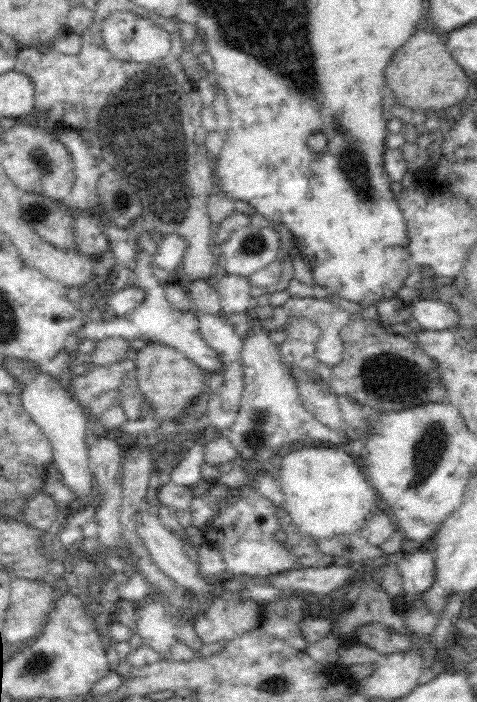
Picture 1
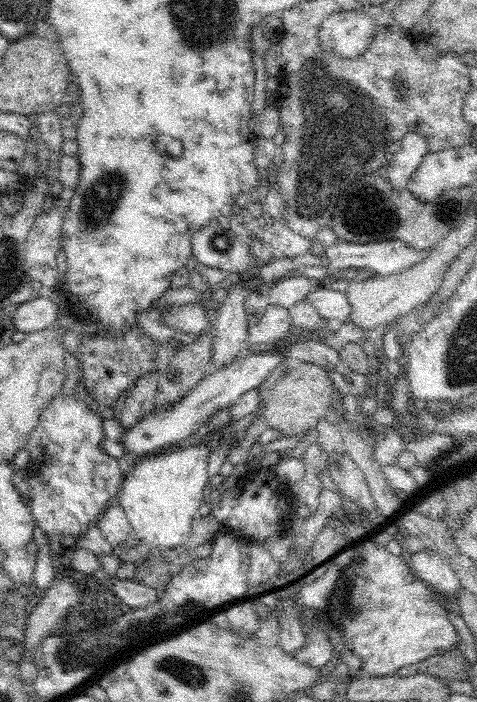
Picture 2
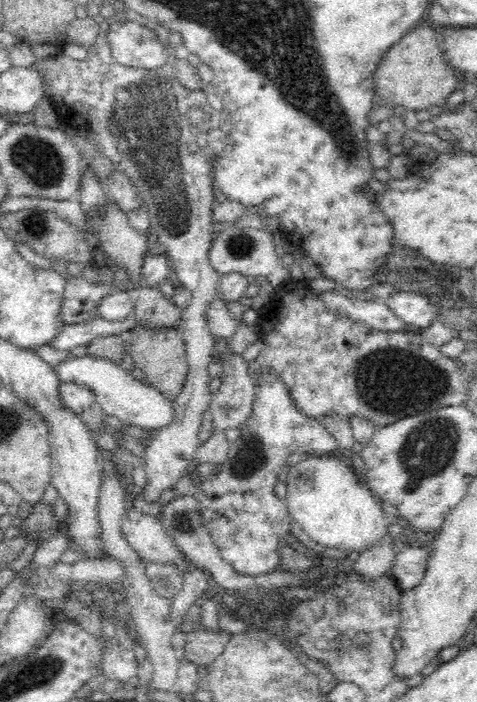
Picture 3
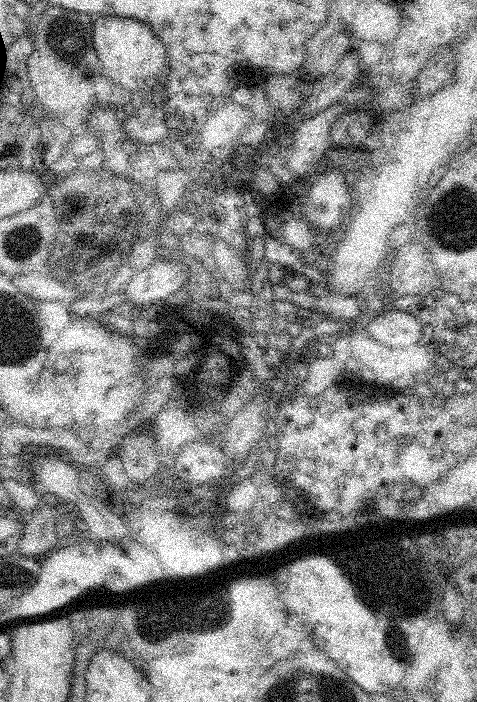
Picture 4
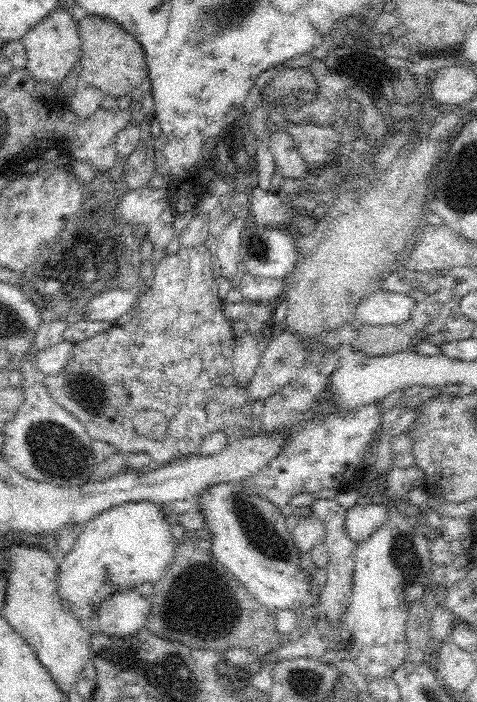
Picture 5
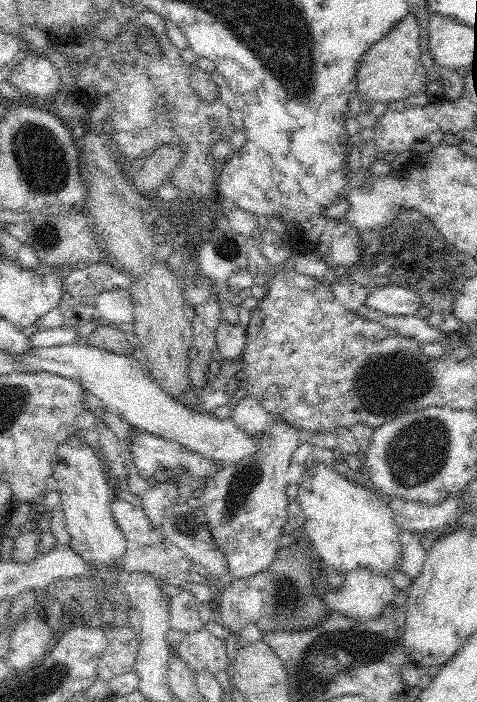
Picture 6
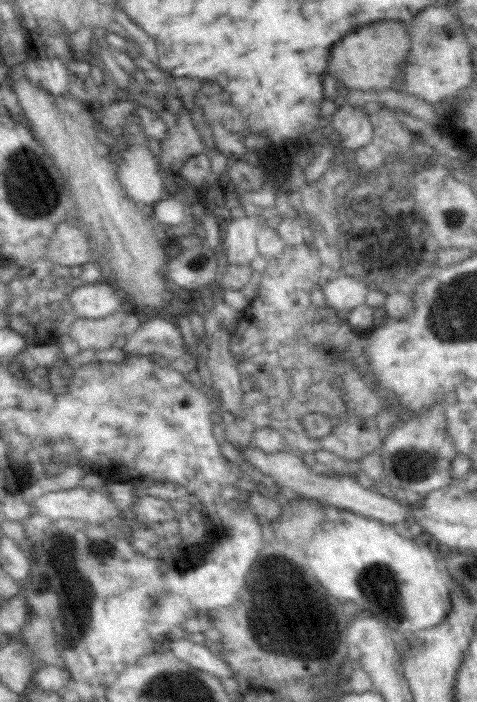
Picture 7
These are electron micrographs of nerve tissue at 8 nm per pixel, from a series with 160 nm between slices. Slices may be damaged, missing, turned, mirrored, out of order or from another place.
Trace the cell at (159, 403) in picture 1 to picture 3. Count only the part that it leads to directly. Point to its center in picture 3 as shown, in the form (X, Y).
(161, 354)

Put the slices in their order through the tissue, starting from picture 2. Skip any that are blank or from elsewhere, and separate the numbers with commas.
2, 1, 3, 6, 5, 7, 4

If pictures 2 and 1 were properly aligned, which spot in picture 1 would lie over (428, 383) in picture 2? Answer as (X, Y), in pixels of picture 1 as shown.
(43, 353)

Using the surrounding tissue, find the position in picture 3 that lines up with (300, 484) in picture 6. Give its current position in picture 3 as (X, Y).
(297, 490)

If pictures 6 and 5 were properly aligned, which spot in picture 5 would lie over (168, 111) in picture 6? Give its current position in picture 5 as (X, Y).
(327, 111)

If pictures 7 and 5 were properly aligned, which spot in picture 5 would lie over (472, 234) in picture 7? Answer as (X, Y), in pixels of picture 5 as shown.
(5, 258)

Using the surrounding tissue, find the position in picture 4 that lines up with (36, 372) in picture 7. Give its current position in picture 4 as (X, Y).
(434, 405)

